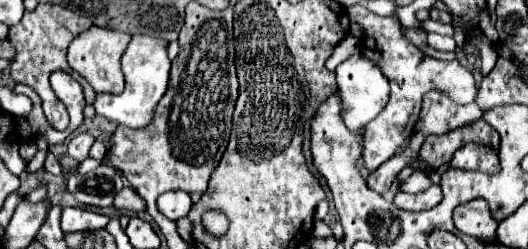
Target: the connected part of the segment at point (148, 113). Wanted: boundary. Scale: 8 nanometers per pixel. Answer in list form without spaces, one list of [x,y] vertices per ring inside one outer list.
[[[133,36],[129,48],[123,54],[123,74],[125,74],[125,90],[119,96],[113,94],[97,94],[95,110],[99,116],[105,116],[117,124],[129,128],[143,128],[151,122],[157,102],[167,90],[171,60],[167,58],[167,42],[151,36]]]

